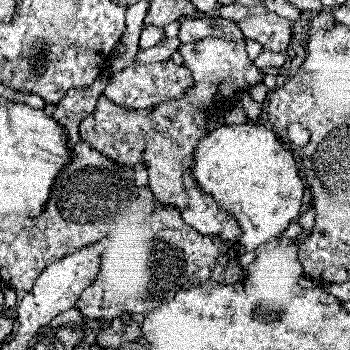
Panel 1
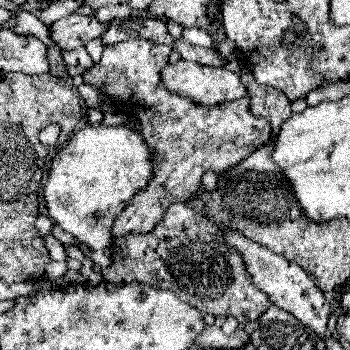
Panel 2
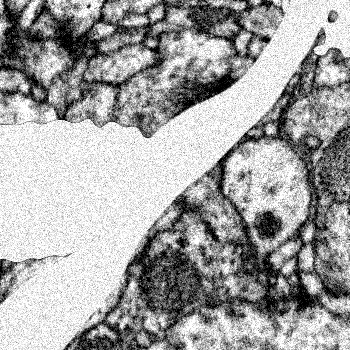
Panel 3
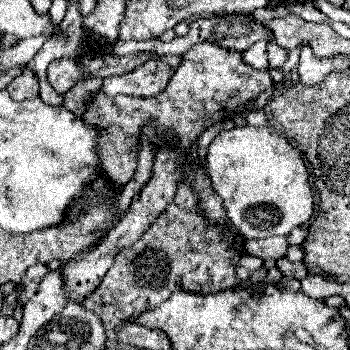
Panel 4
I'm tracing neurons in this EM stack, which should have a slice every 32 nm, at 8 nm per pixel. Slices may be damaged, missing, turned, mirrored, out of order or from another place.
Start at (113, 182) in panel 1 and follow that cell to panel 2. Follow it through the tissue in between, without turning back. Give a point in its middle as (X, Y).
(245, 195)

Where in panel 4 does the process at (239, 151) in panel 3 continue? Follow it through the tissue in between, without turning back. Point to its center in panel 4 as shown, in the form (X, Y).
(251, 167)

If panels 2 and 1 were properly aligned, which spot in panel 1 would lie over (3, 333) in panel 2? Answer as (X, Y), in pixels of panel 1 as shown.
(346, 333)

